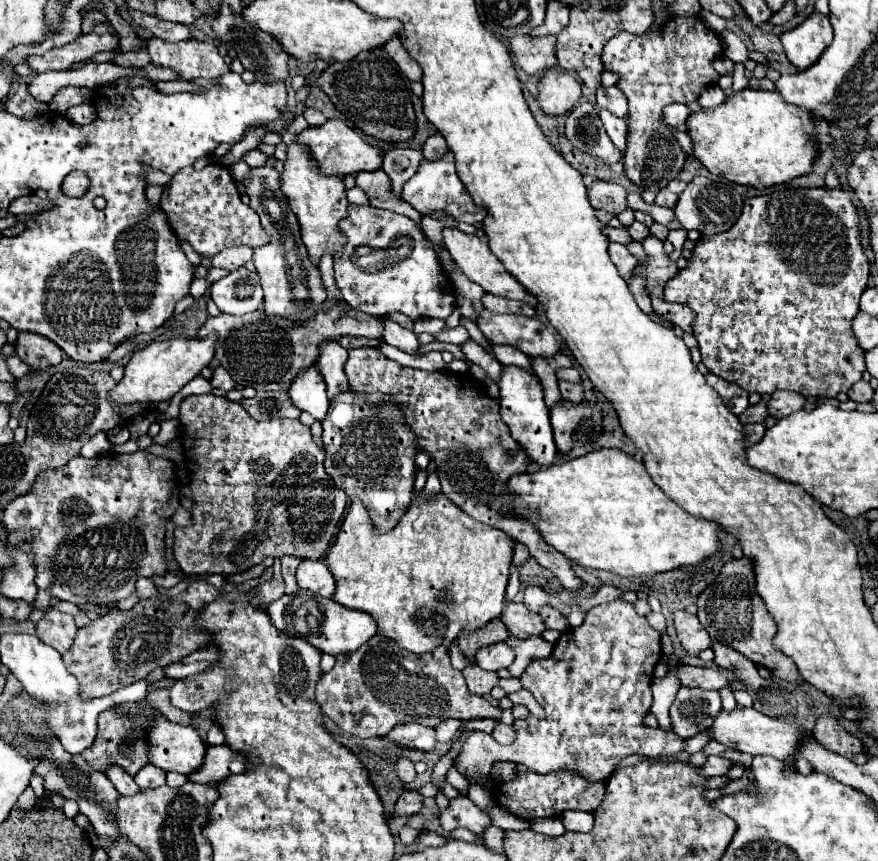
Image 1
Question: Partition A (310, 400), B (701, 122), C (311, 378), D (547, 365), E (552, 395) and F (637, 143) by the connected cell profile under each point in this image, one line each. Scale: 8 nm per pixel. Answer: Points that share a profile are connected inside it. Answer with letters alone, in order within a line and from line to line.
A C
B
D E
F

